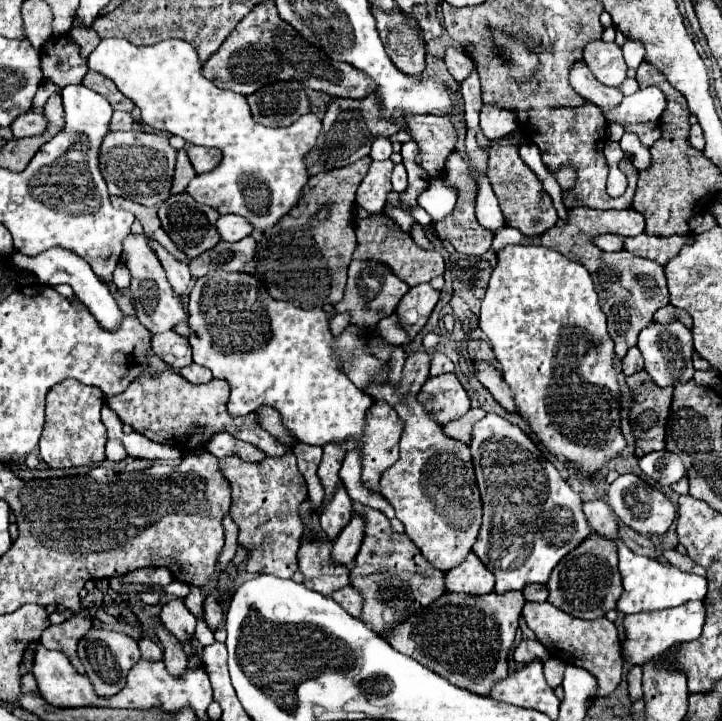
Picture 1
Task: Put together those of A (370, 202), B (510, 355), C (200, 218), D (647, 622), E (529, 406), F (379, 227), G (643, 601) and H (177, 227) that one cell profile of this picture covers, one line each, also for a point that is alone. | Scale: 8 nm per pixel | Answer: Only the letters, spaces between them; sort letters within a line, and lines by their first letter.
A
B E
C H
D
F
G

